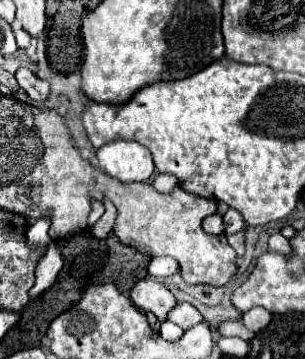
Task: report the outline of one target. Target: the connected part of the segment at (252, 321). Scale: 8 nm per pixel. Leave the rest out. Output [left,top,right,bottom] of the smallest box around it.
[242,308,270,332]

